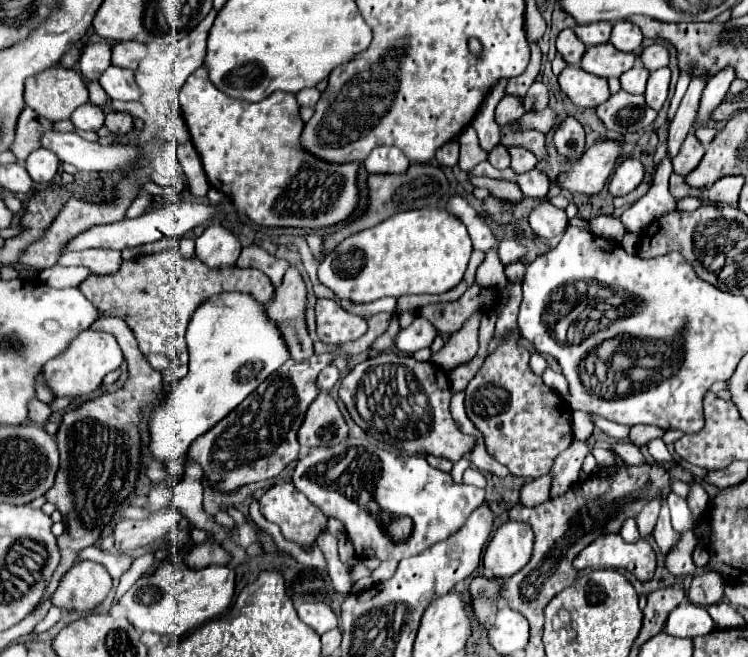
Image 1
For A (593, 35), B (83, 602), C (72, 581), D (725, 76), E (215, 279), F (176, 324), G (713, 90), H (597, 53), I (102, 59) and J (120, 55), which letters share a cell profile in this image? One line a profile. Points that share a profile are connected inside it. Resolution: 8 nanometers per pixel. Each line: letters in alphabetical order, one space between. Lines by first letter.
A
B C
D G
E F
H
I
J

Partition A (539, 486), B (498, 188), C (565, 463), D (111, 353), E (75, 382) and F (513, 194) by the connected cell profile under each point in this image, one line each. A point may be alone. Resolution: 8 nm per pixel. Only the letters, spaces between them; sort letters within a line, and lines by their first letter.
A
B F
C
D E

